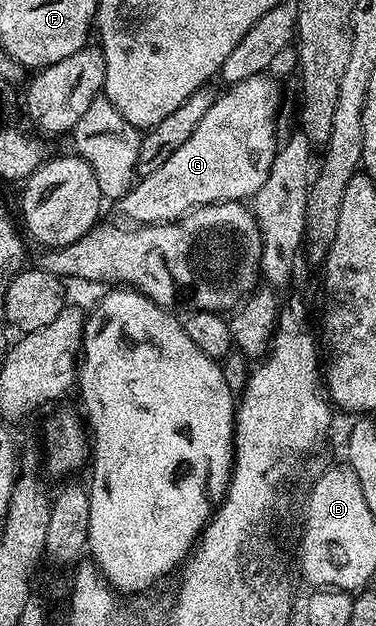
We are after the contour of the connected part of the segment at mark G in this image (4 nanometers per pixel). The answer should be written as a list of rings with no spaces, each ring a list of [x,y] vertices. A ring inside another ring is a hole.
[[[265,73],[255,75],[246,81],[238,81],[227,88],[228,92],[217,94],[214,105],[206,109],[206,117],[198,121],[198,129],[190,133],[190,141],[185,141],[179,149],[170,153],[170,158],[154,173],[143,176],[121,199],[115,200],[114,207],[121,220],[132,225],[145,223],[171,223],[180,219],[194,207],[205,207],[207,203],[235,203],[248,201],[258,193],[270,173],[278,146],[278,116],[280,110],[280,86],[276,79]]]

